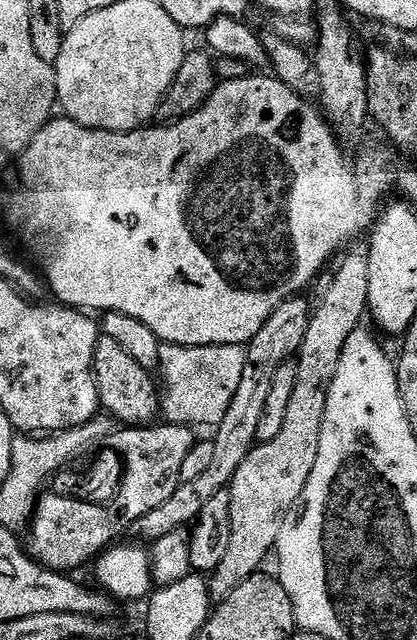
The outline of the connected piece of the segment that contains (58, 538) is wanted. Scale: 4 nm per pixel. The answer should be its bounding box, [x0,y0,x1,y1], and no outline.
[28,423,194,574]

